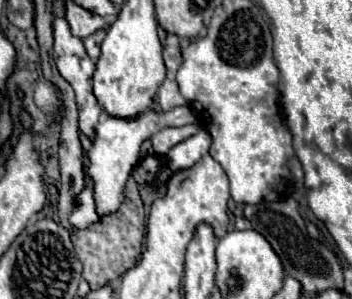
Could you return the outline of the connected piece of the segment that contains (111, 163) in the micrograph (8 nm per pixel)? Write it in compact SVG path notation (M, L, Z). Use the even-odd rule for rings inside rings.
M177 106L169 112L155 112L147 110L135 118L115 118L115 116L101 116L97 124L97 134L93 138L93 146L89 150L89 170L87 176L93 180L93 190L95 190L95 202L97 202L97 212L99 216L105 216L107 212L115 212L119 204L123 202L123 188L125 182L139 162L141 154L141 144L149 140L155 132L167 128L167 126L185 126L193 124L197 118L193 116L193 110L189 106Z

